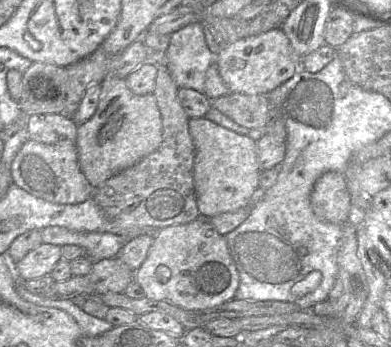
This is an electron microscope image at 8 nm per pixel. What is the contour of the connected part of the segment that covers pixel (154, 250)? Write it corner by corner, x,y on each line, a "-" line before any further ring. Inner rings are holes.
199,216
191,222
154,231
152,245
145,260
135,271
134,281
142,287
145,297
149,299
170,302
186,310
203,310
233,299
240,276
229,253
225,237
213,228
207,218

